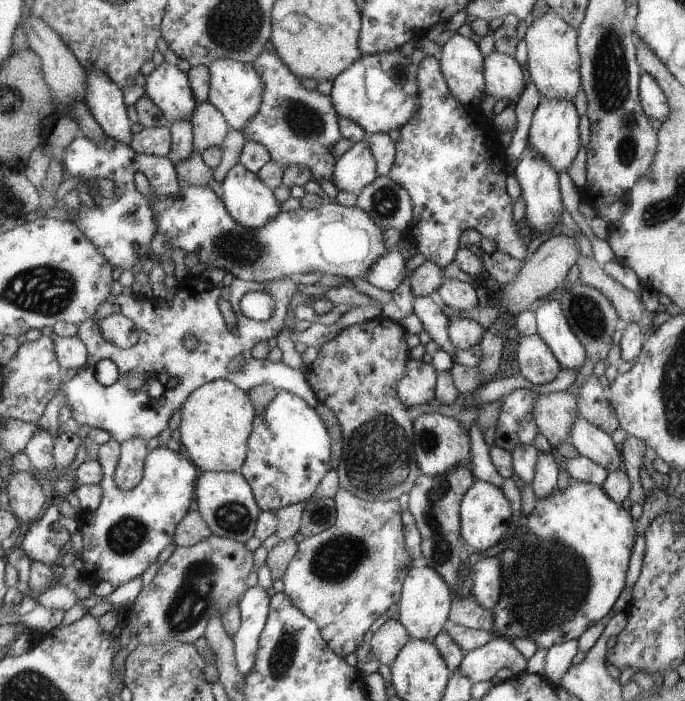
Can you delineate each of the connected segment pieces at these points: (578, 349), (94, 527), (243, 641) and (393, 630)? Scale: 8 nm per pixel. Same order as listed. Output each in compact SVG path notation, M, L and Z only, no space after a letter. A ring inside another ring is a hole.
M545 298L534 310L536 333L549 347L561 368L579 370L585 358L583 345L571 332L559 301Z
M109 439L98 446L97 461L102 470L101 482L98 482L101 488L101 502L97 510L80 513L73 523L73 527L80 532L83 542L83 549L78 557L82 562L82 576L91 576L91 579L95 578L95 580L107 580L114 588L141 576L157 558L163 546L175 546L173 532L177 523L183 520L185 514L188 513L187 508L193 498L193 488L195 488L195 478L197 478L197 468L191 464L189 459L185 459L181 454L166 446L157 446L149 449L143 460L144 468L139 484L133 490L123 492L117 488L116 482L113 482L119 458L120 445L115 440Z
M255 584L248 587L237 603L240 625L230 637L234 648L235 668L243 677L254 664L260 632L268 617L269 601L265 589Z
M387 619L372 635L368 636L367 642L373 652L373 657L380 664L391 664L397 653L407 644L410 637L405 627L398 619Z

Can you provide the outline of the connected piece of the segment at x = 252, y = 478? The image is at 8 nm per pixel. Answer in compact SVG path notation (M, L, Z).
M284 390L277 392L277 396L269 402L265 412L257 416L257 420L257 424L252 424L251 436L248 438L248 454L244 464L236 470L248 481L252 493L256 495L257 506L260 506L261 510L273 512L306 500L313 495L317 485L330 469L331 442L323 421L314 407L310 407L304 399Z

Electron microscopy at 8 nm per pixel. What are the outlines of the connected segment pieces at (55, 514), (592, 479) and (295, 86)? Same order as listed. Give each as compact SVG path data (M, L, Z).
M50 500L45 508L44 512L40 515L37 520L28 524L26 528L22 530L21 541L17 545L19 550L23 550L29 560L32 562L41 562L45 566L53 568L53 560L59 556L59 550L61 546L69 540L69 532L65 526L57 524L59 522L59 510L57 510L58 501Z
M552 449L551 454L555 458L559 470L566 471L569 479L593 484L593 486L601 485L603 480L606 479L607 470L601 468L601 466L597 466L595 462L591 462L591 460L585 458L583 455L577 455L573 458L563 458L561 454L556 452L556 449Z
M271 47L263 49L252 66L264 83L264 94L257 114L240 130L245 140L263 144L270 158L283 168L290 165L306 167L316 182L327 180L333 184L331 174L337 158L329 154L341 134L332 99L316 89L305 90L301 79L281 62Z

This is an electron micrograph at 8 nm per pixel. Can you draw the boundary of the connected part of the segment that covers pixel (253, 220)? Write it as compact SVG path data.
M235 163L221 182L221 200L233 220L245 228L265 226L279 214L271 189L261 182L259 175Z

